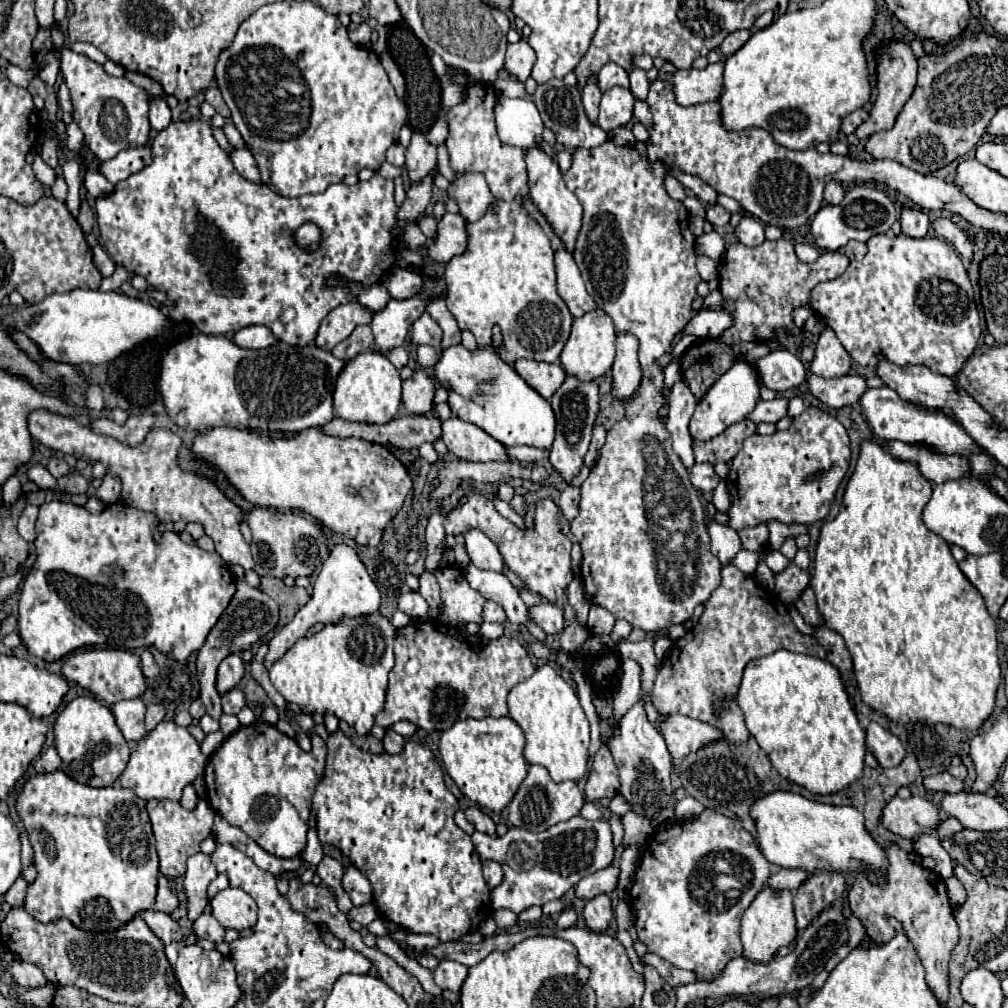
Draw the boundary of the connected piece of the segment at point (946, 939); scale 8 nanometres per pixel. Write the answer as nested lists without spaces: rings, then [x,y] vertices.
[[[899,846],[885,848],[885,852],[889,858],[889,870],[887,870],[889,884],[875,886],[863,874],[859,874],[857,882],[849,890],[851,910],[863,922],[867,936],[873,942],[879,942],[879,946],[883,946],[883,942],[889,942],[895,936],[895,928],[887,922],[887,916],[893,916],[895,920],[901,922],[905,936],[909,938],[921,964],[925,966],[927,984],[929,984],[933,996],[939,1000],[941,1006],[945,1006],[947,994],[949,994],[947,964],[949,964],[951,950],[955,948],[955,944],[959,940],[959,930],[957,930],[957,922],[953,918],[953,908],[949,904],[945,884],[935,872],[925,870],[917,862],[911,862]]]

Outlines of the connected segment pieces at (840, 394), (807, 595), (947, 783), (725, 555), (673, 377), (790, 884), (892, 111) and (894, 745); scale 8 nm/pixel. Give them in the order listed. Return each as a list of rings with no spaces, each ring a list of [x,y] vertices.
[[[809,376],[809,390],[815,398],[825,402],[829,408],[843,408],[861,398],[867,390],[867,382],[863,376],[841,376],[841,378],[821,378]]]
[[[807,586],[803,590],[803,594],[799,594],[799,598],[795,600],[795,606],[809,626],[821,624],[821,616],[819,616],[819,610],[817,610],[817,604],[815,604],[815,594],[813,594],[811,586]]]
[[[939,772],[939,774],[923,778],[923,788],[927,792],[931,792],[931,794],[939,794],[939,792],[953,794],[953,792],[961,792],[963,790],[963,782],[953,778],[949,772]]]
[[[711,522],[709,538],[711,538],[711,552],[721,560],[723,566],[727,566],[735,558],[735,554],[741,550],[739,534],[727,524]]]
[[[669,364],[669,366],[665,368],[665,372],[663,372],[663,374],[665,374],[665,382],[663,382],[663,384],[665,384],[665,388],[661,390],[661,394],[663,394],[663,396],[667,396],[667,394],[671,392],[673,384],[675,384],[675,382],[681,378],[679,364]]]
[[[781,868],[775,876],[769,878],[769,884],[767,884],[767,886],[777,888],[777,890],[781,890],[781,888],[795,890],[795,888],[799,888],[799,884],[801,884],[807,876],[809,876],[809,874],[807,874],[805,870],[787,870],[787,868]]]
[[[889,42],[885,44],[881,50],[879,50],[879,58],[877,58],[877,90],[879,90],[879,96],[871,108],[871,116],[867,122],[863,122],[855,134],[857,138],[869,138],[871,134],[877,134],[881,130],[889,130],[893,128],[899,112],[903,110],[905,102],[909,100],[909,96],[913,94],[913,88],[915,88],[915,82],[917,82],[917,60],[911,52],[911,48],[903,42]]]
[[[869,722],[867,726],[867,746],[871,748],[881,768],[893,768],[905,756],[905,750],[899,738],[893,736],[889,730],[881,728],[877,722]]]

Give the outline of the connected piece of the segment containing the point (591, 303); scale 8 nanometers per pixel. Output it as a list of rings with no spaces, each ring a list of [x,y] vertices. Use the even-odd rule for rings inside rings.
[[[555,252],[555,268],[557,268],[557,290],[565,304],[569,306],[575,318],[597,308],[595,300],[587,294],[585,282],[579,274],[579,268],[569,252]]]

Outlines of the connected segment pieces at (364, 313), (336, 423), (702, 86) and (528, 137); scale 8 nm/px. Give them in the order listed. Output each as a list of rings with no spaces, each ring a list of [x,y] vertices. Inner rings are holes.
[[[349,302],[345,306],[333,308],[319,326],[315,346],[331,352],[331,348],[335,344],[343,342],[353,332],[355,326],[369,324],[371,318],[373,318],[373,314],[369,310],[365,310],[363,306],[359,306],[357,302]]]
[[[403,416],[387,424],[359,424],[335,418],[323,426],[325,434],[339,438],[357,436],[377,444],[393,444],[399,448],[419,448],[423,442],[435,442],[441,434],[441,420],[435,416]]]
[[[723,62],[709,64],[705,70],[695,70],[695,68],[679,70],[677,74],[673,74],[673,76],[669,78],[669,82],[673,84],[677,102],[679,102],[681,106],[693,106],[693,104],[717,100],[717,98],[719,98],[719,90],[723,90]]]
[[[499,98],[495,118],[499,138],[505,144],[521,150],[541,148],[545,126],[531,98]]]

